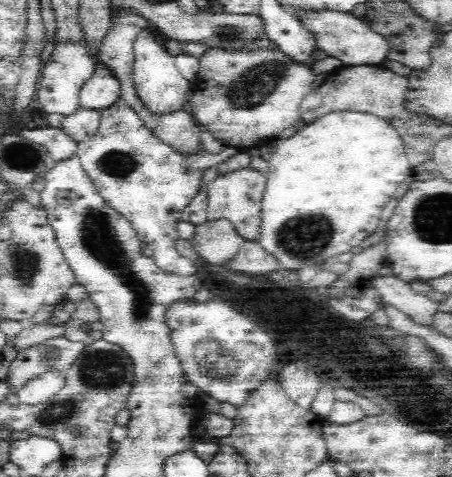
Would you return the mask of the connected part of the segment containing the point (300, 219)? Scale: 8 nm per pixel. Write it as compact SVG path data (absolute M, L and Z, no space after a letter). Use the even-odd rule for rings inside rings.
M330 112L328 116L322 116L318 118L316 122L308 124L306 128L302 128L298 134L294 134L292 138L286 138L286 140L280 140L278 144L274 144L272 148L272 158L270 158L270 170L266 174L268 178L268 184L266 184L266 192L264 192L264 202L262 202L262 232L260 232L260 238L258 242L262 244L262 248L272 254L276 258L276 262L280 264L280 268L286 268L284 272L298 272L300 268L308 266L308 268L314 268L314 266L322 266L322 264L330 264L338 258L338 254L344 254L344 252L350 252L354 246L358 246L364 238L368 238L372 232L376 232L378 224L382 222L380 220L380 214L382 214L382 208L384 204L396 194L396 188L406 184L406 178L408 176L414 176L414 170L408 162L408 154L406 154L406 146L404 142L400 140L400 134L390 126L386 124L386 120L378 118L378 116L372 116L372 114L362 114L362 112Z

